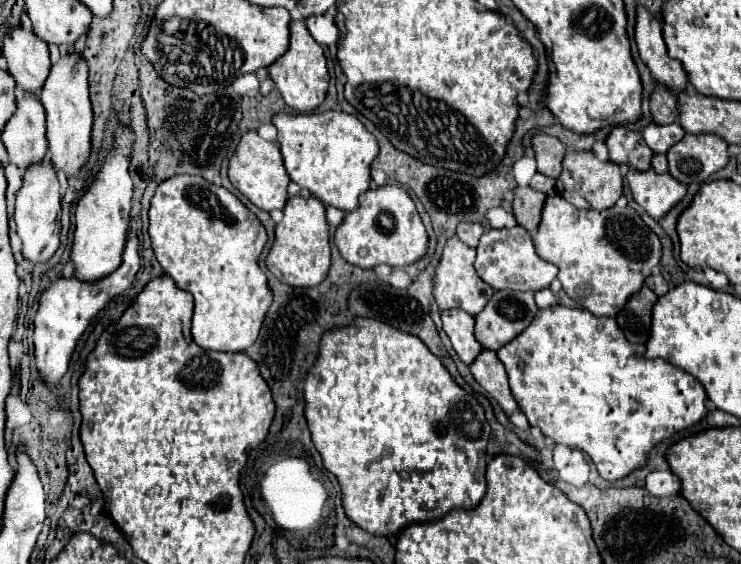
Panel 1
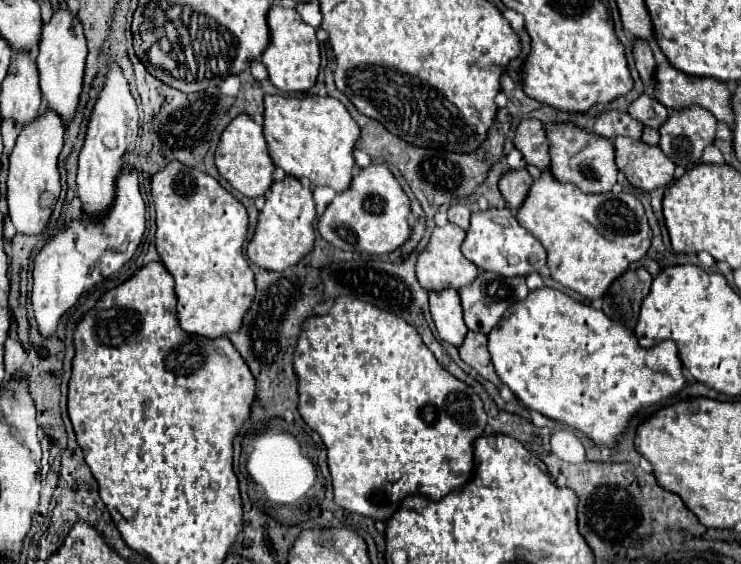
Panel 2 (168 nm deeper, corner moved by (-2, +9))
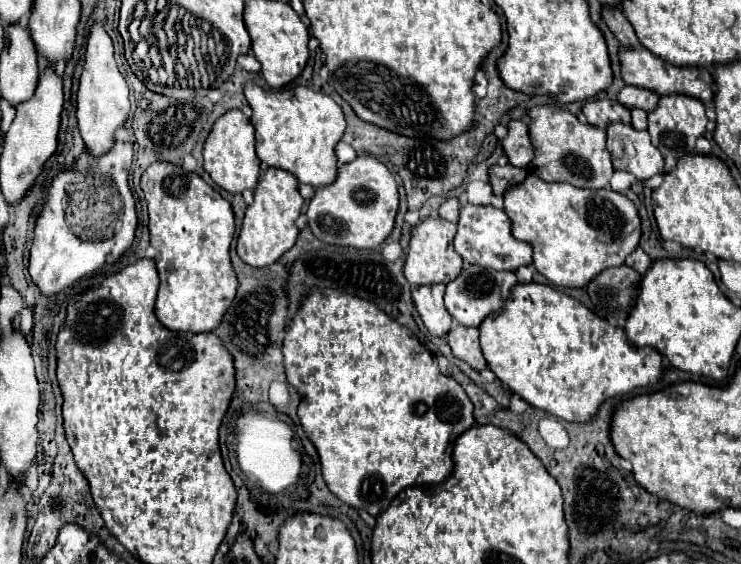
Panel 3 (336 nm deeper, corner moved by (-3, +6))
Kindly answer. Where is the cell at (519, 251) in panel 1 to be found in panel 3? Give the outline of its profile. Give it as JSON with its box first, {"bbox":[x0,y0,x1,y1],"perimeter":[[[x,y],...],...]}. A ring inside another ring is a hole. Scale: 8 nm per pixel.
{"bbox":[454,204,532,270],"perimeter":[[[466,204],[460,208],[458,232],[454,238],[454,248],[466,264],[478,264],[490,270],[518,270],[520,266],[532,264],[532,246],[528,242],[516,240],[512,234],[512,220],[504,210],[494,206],[472,206]]]}

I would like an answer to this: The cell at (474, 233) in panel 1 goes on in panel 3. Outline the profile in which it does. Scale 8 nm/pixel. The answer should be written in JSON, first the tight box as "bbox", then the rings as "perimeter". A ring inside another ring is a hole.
{"bbox":[440,198,460,222],"perimeter":[[[448,198],[442,206],[440,206],[440,216],[448,222],[458,222],[458,212],[460,212],[460,204],[458,204],[458,198]]]}

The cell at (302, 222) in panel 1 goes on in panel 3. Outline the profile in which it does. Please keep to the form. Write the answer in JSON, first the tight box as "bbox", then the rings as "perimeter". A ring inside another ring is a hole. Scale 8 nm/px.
{"bbox":[238,168,304,268],"perimeter":[[[270,168],[260,176],[260,182],[254,190],[254,202],[246,208],[244,224],[238,236],[238,256],[254,266],[264,268],[276,264],[298,240],[300,228],[296,226],[298,216],[302,214],[304,198],[298,192],[298,178],[280,168]]]}

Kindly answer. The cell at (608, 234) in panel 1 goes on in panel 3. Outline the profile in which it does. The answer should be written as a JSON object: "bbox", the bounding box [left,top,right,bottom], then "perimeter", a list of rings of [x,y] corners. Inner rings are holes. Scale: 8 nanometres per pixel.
{"bbox":[504,174,642,288],"perimeter":[[[530,174],[522,186],[504,196],[504,212],[512,220],[514,236],[532,244],[536,270],[562,288],[584,288],[606,268],[622,266],[642,236],[638,208],[624,194],[610,188],[582,190],[566,182],[544,182]]]}

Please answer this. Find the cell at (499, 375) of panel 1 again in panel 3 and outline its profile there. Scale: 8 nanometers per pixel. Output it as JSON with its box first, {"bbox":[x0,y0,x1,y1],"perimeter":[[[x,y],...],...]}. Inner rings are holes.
{"bbox":[446,326,488,372],"perimeter":[[[456,326],[456,328],[450,330],[450,334],[448,334],[446,340],[448,340],[448,344],[450,344],[450,348],[452,348],[452,352],[454,352],[456,358],[460,358],[466,364],[470,364],[476,372],[482,372],[484,368],[488,368],[488,364],[484,360],[478,336],[480,336],[478,328]]]}

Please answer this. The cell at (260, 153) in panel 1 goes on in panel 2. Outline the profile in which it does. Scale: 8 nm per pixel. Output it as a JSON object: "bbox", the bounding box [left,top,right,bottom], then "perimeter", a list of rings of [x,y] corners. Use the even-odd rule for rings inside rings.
{"bbox":[215,113,273,197],"perimeter":[[[241,113],[237,115],[221,133],[219,145],[215,149],[215,167],[217,171],[237,189],[239,193],[247,197],[259,197],[265,195],[273,183],[273,161],[267,153],[267,143],[261,131],[261,125],[257,125],[249,115]]]}

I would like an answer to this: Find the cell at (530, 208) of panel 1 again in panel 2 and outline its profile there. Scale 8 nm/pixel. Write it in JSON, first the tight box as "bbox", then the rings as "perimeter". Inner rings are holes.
{"bbox":[499,169,533,213],"perimeter":[[[509,169],[499,179],[499,191],[509,203],[513,213],[517,213],[517,209],[525,201],[531,183],[533,183],[533,177],[527,173],[527,169]]]}

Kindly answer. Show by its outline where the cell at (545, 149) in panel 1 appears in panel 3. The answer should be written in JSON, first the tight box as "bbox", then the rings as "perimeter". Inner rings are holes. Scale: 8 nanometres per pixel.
{"bbox":[502,120,534,168],"perimeter":[[[512,120],[508,124],[508,138],[502,140],[502,146],[504,146],[504,152],[510,160],[512,166],[518,166],[518,168],[526,168],[532,160],[534,160],[534,146],[530,142],[530,132],[528,132],[528,124],[522,122],[522,120]]]}

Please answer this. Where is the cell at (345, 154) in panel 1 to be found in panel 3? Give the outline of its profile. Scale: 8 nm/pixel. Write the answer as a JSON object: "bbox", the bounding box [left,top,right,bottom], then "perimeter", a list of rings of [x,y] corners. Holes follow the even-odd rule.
{"bbox":[244,82,346,188],"perimeter":[[[252,82],[244,86],[244,94],[252,108],[256,154],[264,164],[288,170],[302,184],[310,184],[314,188],[328,186],[336,180],[336,144],[344,136],[346,118],[342,108],[330,96],[314,92],[308,86],[290,86],[280,92],[266,92]]]}

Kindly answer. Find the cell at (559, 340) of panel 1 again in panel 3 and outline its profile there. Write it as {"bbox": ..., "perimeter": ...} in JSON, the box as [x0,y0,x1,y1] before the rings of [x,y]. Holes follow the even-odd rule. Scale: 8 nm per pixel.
{"bbox":[480,284,664,424],"perimeter":[[[516,284],[502,312],[480,326],[488,368],[522,400],[566,422],[586,424],[614,396],[650,388],[664,376],[664,356],[632,344],[626,332],[608,324],[576,298],[546,284]]]}

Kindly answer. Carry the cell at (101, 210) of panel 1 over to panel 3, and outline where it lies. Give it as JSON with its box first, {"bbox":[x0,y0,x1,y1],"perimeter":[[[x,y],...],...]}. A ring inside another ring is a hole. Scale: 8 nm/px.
{"bbox":[76,24,130,156],"perimeter":[[[94,24],[86,44],[86,64],[80,76],[76,116],[82,140],[92,156],[106,154],[116,142],[116,130],[130,120],[130,88],[114,60],[114,46],[102,24]]]}

